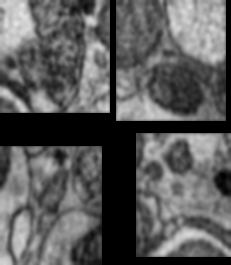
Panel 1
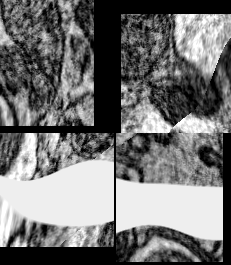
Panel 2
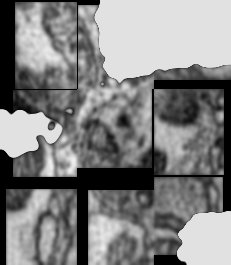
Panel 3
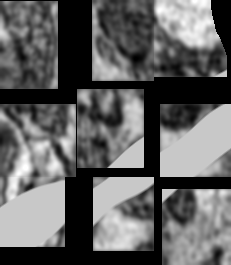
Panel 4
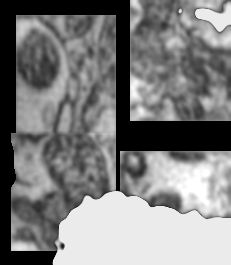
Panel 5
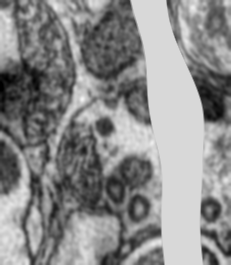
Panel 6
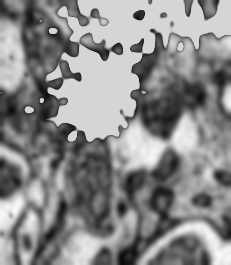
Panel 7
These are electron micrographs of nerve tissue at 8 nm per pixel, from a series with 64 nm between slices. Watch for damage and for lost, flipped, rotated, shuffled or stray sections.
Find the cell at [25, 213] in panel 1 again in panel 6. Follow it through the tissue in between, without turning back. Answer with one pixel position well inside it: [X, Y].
[34, 224]

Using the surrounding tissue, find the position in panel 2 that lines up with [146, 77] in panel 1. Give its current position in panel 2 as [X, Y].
[150, 88]

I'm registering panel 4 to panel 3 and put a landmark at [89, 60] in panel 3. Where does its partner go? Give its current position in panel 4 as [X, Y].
[48, 27]

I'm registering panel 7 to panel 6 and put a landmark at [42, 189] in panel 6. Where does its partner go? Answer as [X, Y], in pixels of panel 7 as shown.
[44, 198]

